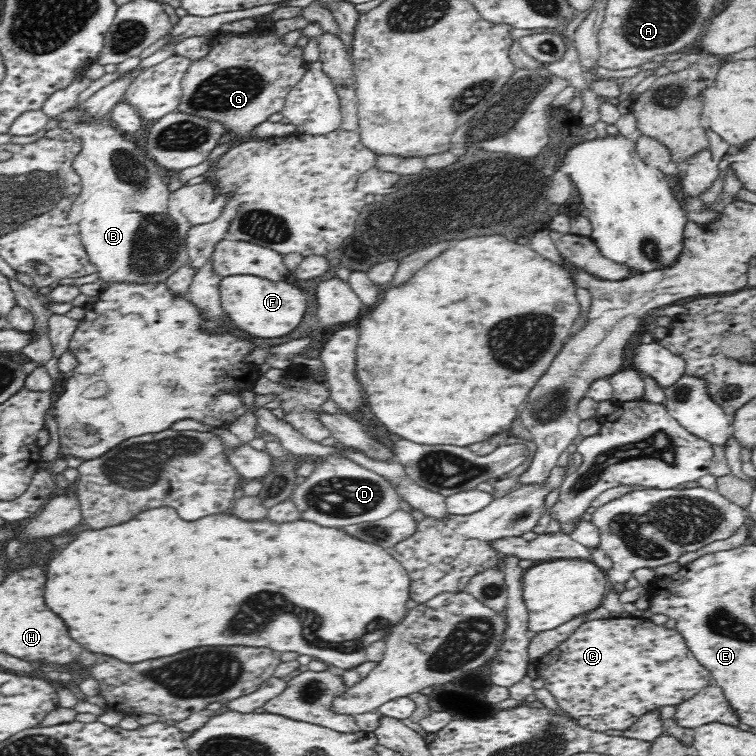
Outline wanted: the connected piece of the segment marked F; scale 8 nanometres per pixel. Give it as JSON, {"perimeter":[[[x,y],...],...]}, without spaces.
{"perimeter":[[[248,274],[224,277],[220,286],[223,312],[239,328],[260,338],[278,338],[290,334],[302,322],[308,300],[301,288],[286,281],[270,281]]]}

